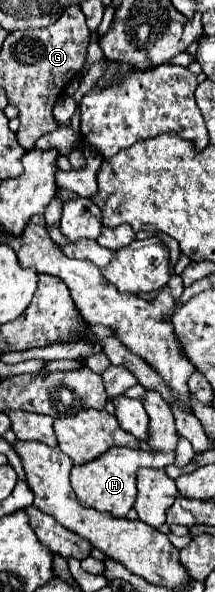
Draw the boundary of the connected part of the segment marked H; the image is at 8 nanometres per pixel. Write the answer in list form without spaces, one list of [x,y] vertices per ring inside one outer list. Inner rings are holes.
[[[115,446],[103,456],[95,458],[93,462],[75,466],[71,470],[71,486],[75,490],[75,496],[81,498],[83,506],[95,508],[97,512],[109,512],[113,518],[125,518],[137,498],[137,488],[135,488],[137,470],[143,466],[163,468],[171,464],[175,464],[175,452],[173,454],[161,454],[161,452],[151,454],[145,450],[131,450],[131,448]]]

